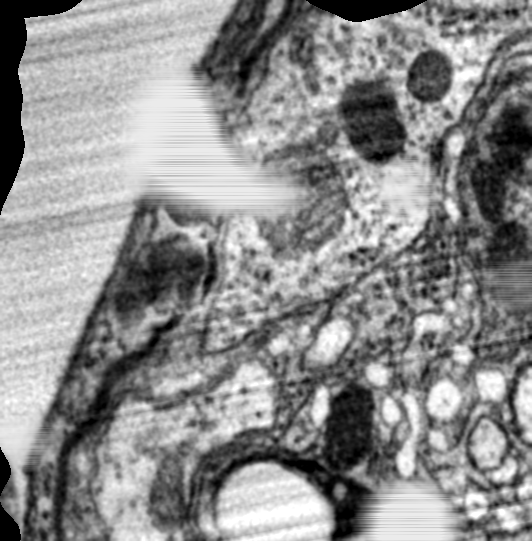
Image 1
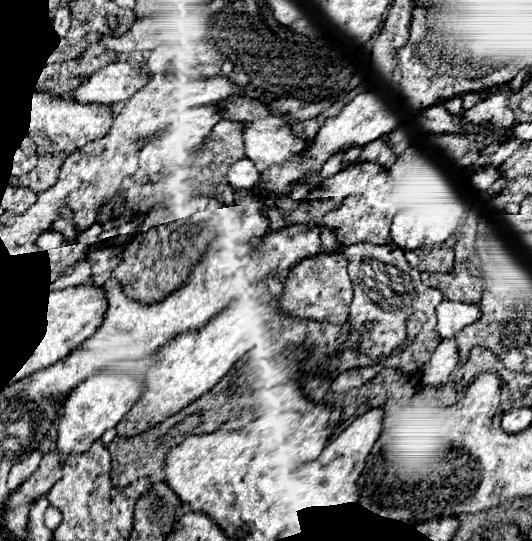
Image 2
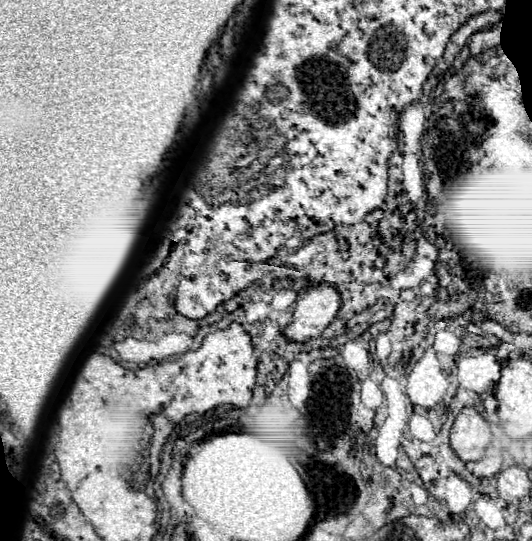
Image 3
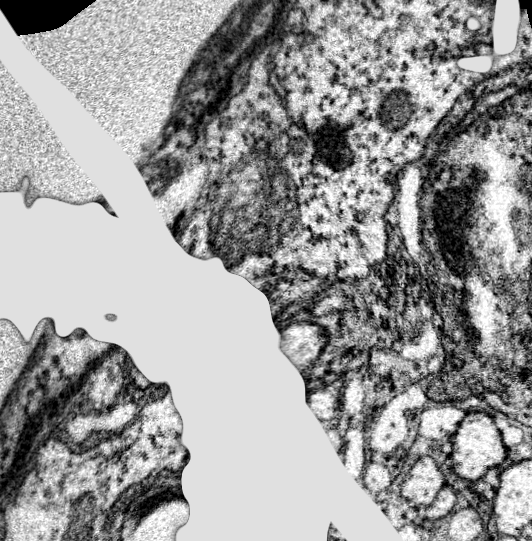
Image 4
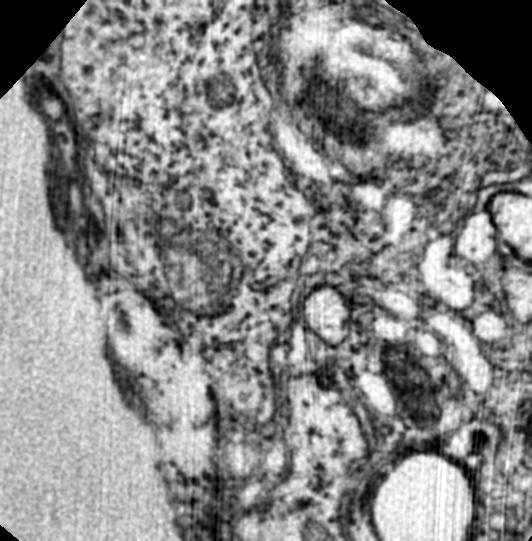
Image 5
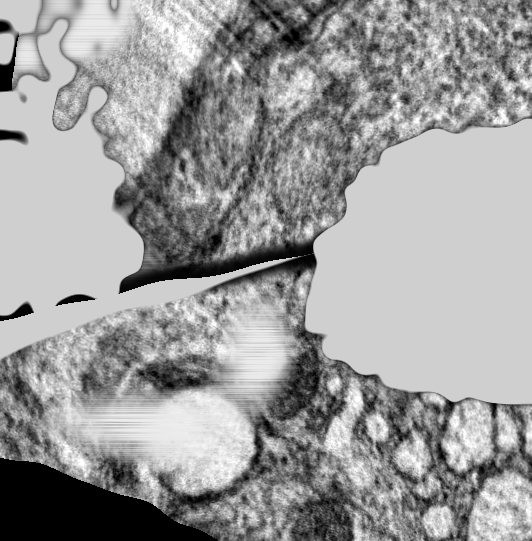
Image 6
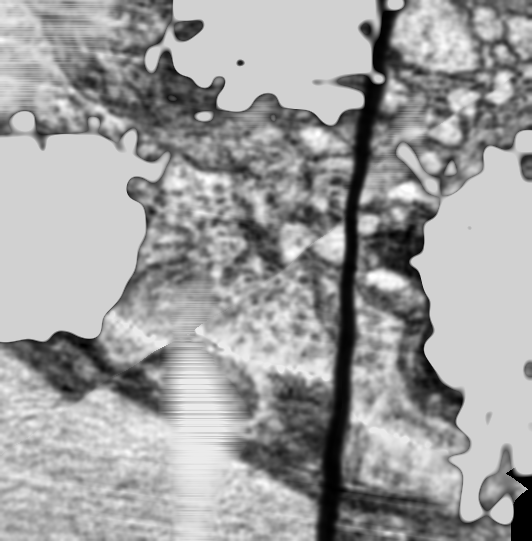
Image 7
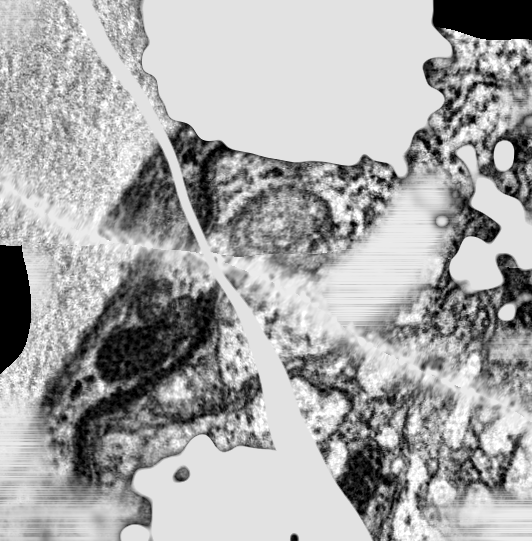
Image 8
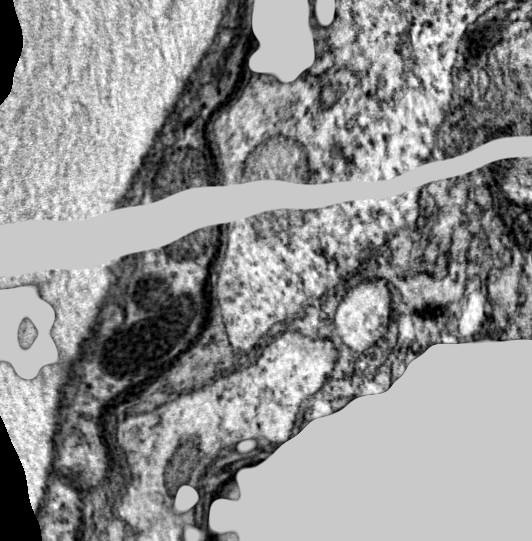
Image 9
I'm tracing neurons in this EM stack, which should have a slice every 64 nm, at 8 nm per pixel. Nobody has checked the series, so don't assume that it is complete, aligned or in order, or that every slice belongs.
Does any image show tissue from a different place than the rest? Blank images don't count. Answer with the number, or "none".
2

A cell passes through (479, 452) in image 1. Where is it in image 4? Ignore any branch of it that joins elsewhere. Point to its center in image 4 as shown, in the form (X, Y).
(423, 483)

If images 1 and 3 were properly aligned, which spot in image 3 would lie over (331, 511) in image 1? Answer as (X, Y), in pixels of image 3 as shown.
(311, 494)

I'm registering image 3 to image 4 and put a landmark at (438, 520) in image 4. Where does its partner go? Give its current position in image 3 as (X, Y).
(486, 475)

